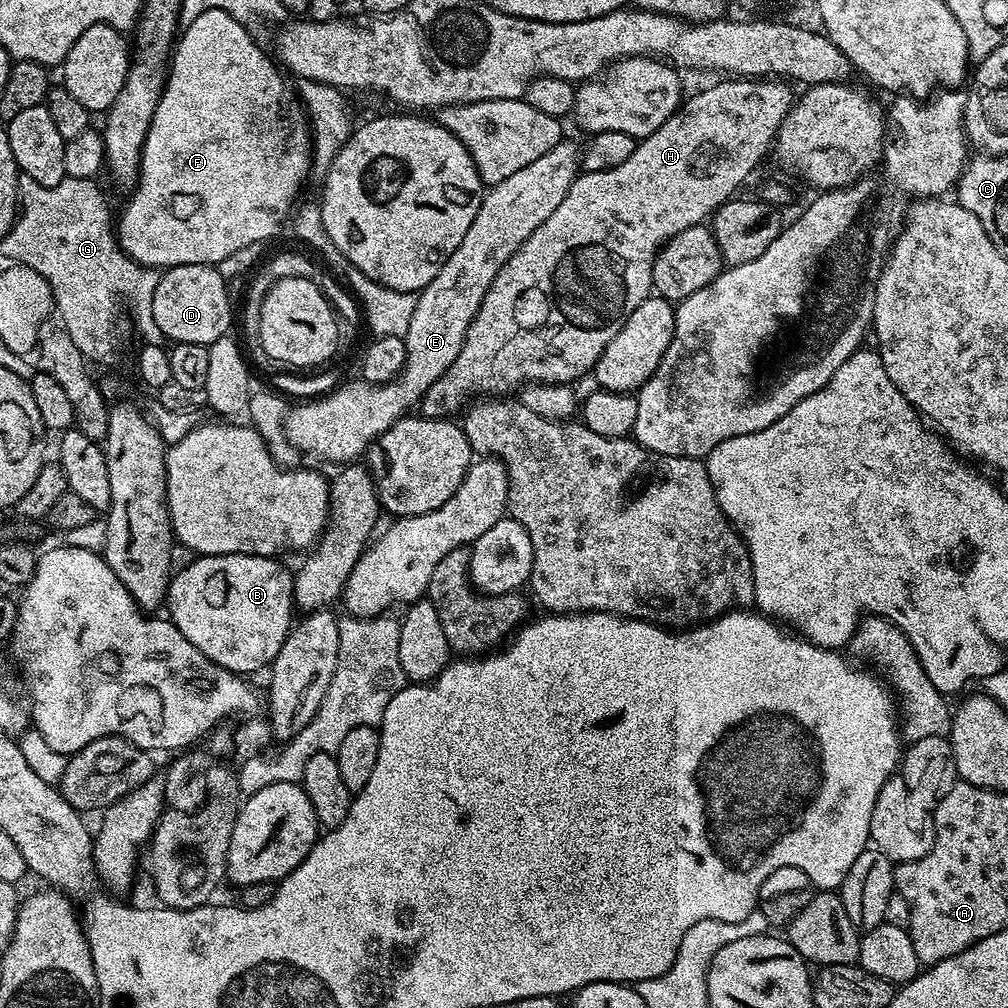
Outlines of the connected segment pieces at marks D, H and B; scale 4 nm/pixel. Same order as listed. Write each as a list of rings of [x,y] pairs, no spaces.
[[[187,264],[167,269],[154,290],[152,303],[154,322],[158,326],[160,336],[172,344],[194,342],[210,345],[218,338],[229,335],[231,328],[228,327],[232,324],[232,300],[228,297],[228,286],[229,281],[224,279],[216,266],[210,264]]]
[[[724,78],[721,80],[724,80],[721,84],[712,84],[709,88],[704,88],[697,96],[692,96],[689,100],[687,97],[666,123],[658,126],[654,134],[643,137],[637,143],[636,149],[630,154],[630,158],[626,158],[626,162],[622,162],[622,166],[577,175],[570,190],[566,190],[566,198],[562,198],[558,210],[554,210],[554,214],[550,214],[550,218],[546,218],[546,222],[542,222],[542,226],[538,226],[538,230],[530,234],[527,242],[498,272],[498,278],[494,278],[494,282],[490,284],[490,290],[486,290],[486,298],[482,298],[482,306],[478,306],[478,314],[474,314],[466,330],[466,338],[462,342],[462,350],[458,350],[458,358],[454,358],[454,362],[442,373],[438,382],[434,382],[430,390],[426,390],[422,401],[423,415],[433,418],[452,418],[455,417],[456,411],[459,413],[473,398],[504,398],[509,394],[519,393],[521,388],[529,384],[571,385],[576,382],[572,380],[586,375],[587,372],[589,375],[595,369],[598,358],[602,350],[606,350],[610,338],[614,338],[614,334],[622,330],[626,318],[630,318],[630,314],[634,314],[634,310],[638,310],[641,302],[648,299],[653,291],[652,267],[665,242],[670,237],[677,236],[682,230],[693,228],[695,224],[704,224],[717,208],[721,208],[724,203],[739,193],[736,191],[743,186],[744,179],[759,166],[760,159],[767,152],[769,155],[776,139],[776,132],[782,126],[794,103],[794,92],[792,96],[791,90],[784,85],[787,83],[776,78]]]
[[[226,554],[225,556],[196,556],[192,561],[168,581],[166,597],[167,619],[171,620],[190,646],[198,646],[210,662],[237,674],[249,674],[259,668],[267,669],[272,660],[282,650],[294,623],[294,601],[292,598],[291,571],[280,565],[279,559],[270,556],[247,556],[246,554]]]

